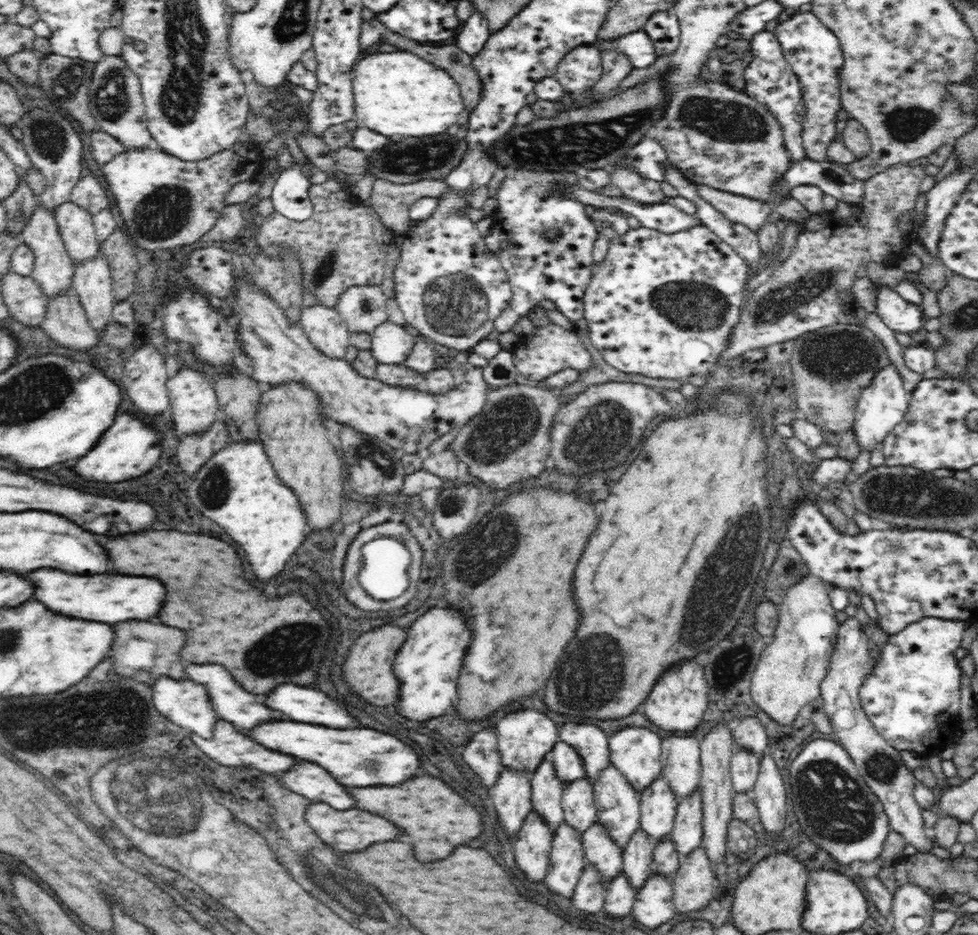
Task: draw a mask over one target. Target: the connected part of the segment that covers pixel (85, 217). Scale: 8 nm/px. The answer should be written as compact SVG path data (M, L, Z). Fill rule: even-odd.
M68 200L55 211L61 239L74 264L90 259L98 252L93 216L80 205Z

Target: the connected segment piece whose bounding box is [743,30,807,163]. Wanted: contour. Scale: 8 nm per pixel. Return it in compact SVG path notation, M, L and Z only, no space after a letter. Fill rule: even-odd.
M762 30L762 32L754 34L749 40L753 59L747 64L743 72L746 83L744 92L754 101L758 101L758 104L764 105L774 116L774 120L778 121L782 127L783 147L788 153L787 156L790 156L790 160L798 163L806 158L803 139L800 138L807 116L801 80L798 79L793 68L790 67L789 61L786 60L785 52L782 51L782 45L774 32Z

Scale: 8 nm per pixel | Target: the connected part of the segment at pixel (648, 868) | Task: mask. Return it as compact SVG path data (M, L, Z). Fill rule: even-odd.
M640 828L632 834L623 849L622 872L628 876L628 883L636 892L648 877L656 873L656 865L652 860L655 844L650 840L650 835Z

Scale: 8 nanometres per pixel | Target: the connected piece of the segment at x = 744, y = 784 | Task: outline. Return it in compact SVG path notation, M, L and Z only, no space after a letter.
M736 749L730 761L730 776L734 792L751 791L757 781L762 754L748 749Z

